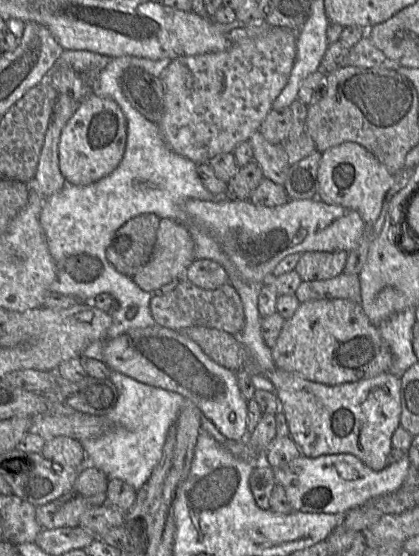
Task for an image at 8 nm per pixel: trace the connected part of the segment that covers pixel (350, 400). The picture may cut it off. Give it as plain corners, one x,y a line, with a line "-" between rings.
275,368
263,371
274,385
289,428
289,436
302,455
318,457
329,454
352,454
374,471
387,466
391,439
400,426
400,377
392,372
338,385
325,385
300,375

